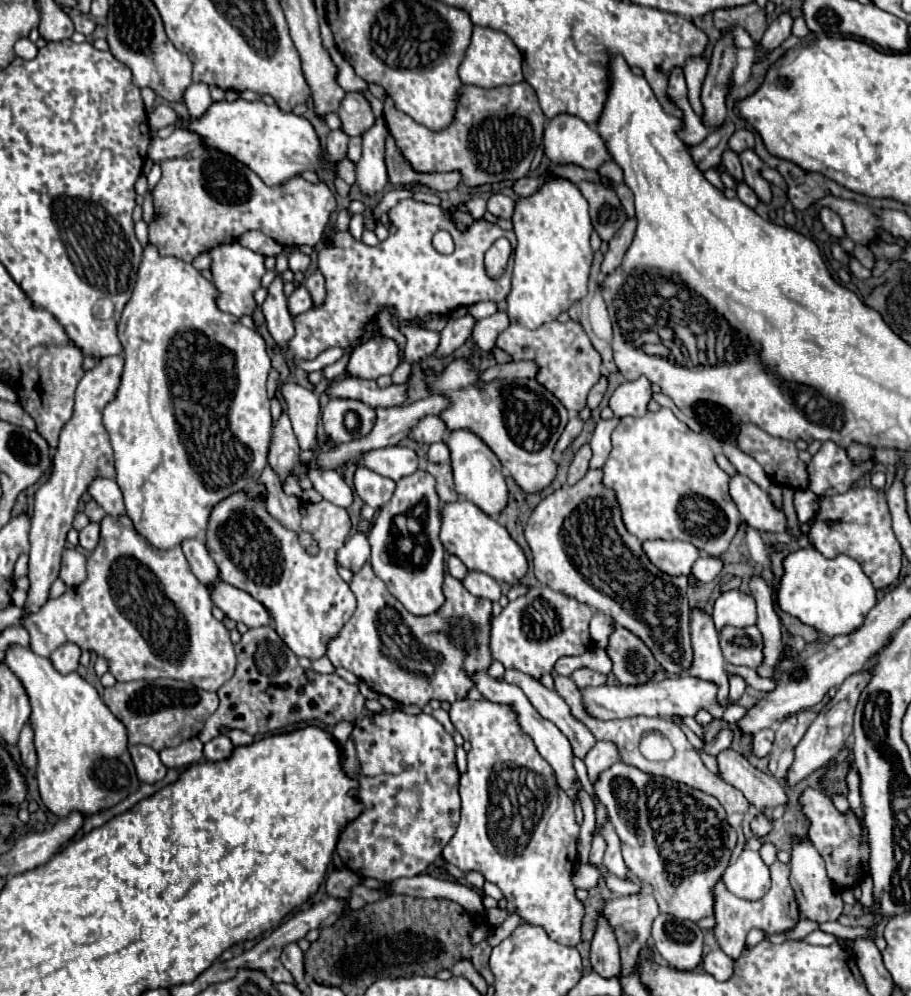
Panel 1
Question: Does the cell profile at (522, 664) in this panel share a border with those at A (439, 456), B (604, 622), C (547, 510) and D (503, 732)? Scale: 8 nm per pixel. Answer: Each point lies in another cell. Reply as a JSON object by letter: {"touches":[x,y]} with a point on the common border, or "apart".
{"A":"apart","B":{"touches":[589,631]},"C":{"touches":[567,594]},"D":"apart"}

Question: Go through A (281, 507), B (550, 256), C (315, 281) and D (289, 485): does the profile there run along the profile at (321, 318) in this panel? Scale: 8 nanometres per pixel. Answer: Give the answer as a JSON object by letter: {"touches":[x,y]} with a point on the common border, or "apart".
{"A":"apart","B":{"touches":[511,276]},"C":{"touches":[325,289]},"D":"apart"}

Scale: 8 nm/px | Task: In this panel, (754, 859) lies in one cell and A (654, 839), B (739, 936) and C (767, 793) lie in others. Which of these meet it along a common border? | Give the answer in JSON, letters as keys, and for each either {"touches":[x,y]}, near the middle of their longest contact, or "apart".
{"A":{"touches":[725,870]},"B":{"touches":[745,898]},"C":"apart"}

